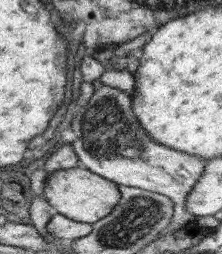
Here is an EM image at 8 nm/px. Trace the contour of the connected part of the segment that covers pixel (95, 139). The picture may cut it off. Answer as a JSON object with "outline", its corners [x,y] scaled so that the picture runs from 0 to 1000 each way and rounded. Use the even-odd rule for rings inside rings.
{"outline":[[[464,331],[437,339],[396,402],[374,421],[342,421],[311,492],[338,528],[315,575],[365,657],[527,732],[721,760],[775,791],[770,878],[712,921],[716,937],[878,866],[833,831],[824,795],[860,732],[896,705],[928,630],[698,563],[608,469],[577,366]]]}

